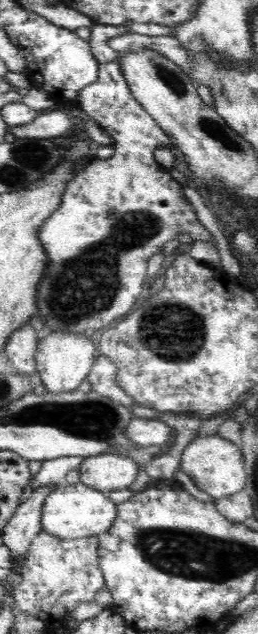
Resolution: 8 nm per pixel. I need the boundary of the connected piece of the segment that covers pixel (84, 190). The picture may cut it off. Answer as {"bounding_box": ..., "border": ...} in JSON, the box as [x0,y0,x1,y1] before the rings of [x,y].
{"bounding_box":[37,60,211,334],"border":[[[117,60],[100,64],[98,78],[75,99],[74,103],[81,111],[84,111],[91,119],[94,119],[97,125],[99,125],[107,135],[113,137],[114,144],[112,147],[115,149],[115,152],[110,158],[103,159],[103,163],[94,161],[92,164],[85,167],[81,173],[74,175],[74,178],[66,185],[63,201],[60,203],[59,209],[53,211],[38,229],[37,237],[43,240],[48,264],[37,288],[37,310],[39,310],[38,317],[43,319],[45,326],[49,327],[51,332],[90,334],[94,330],[109,328],[114,322],[117,322],[117,319],[120,319],[123,315],[129,314],[129,311],[131,311],[130,308],[133,307],[137,299],[141,297],[143,283],[147,280],[148,259],[154,253],[161,250],[166,241],[175,239],[179,233],[189,233],[193,239],[205,241],[205,239],[211,239],[211,232],[199,222],[195,210],[184,196],[183,190],[181,190],[181,185],[169,174],[169,170],[161,166],[157,163],[155,158],[153,158],[153,151],[155,151],[155,149],[167,148],[167,145],[173,145],[173,143],[171,138],[161,129],[161,126],[157,125],[157,122],[151,117],[151,114],[147,113],[145,108],[134,99]]]}

